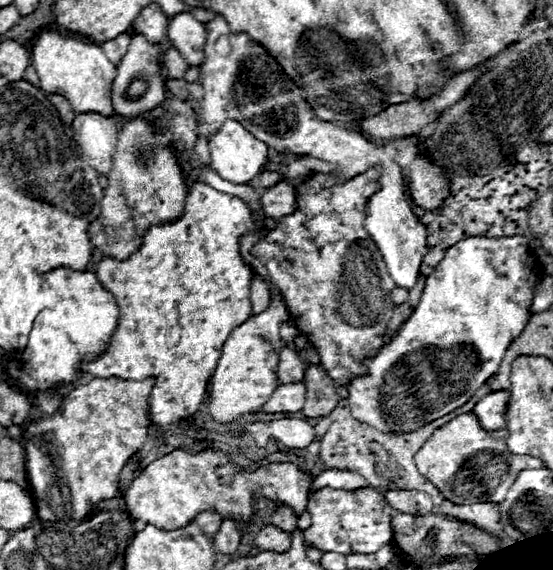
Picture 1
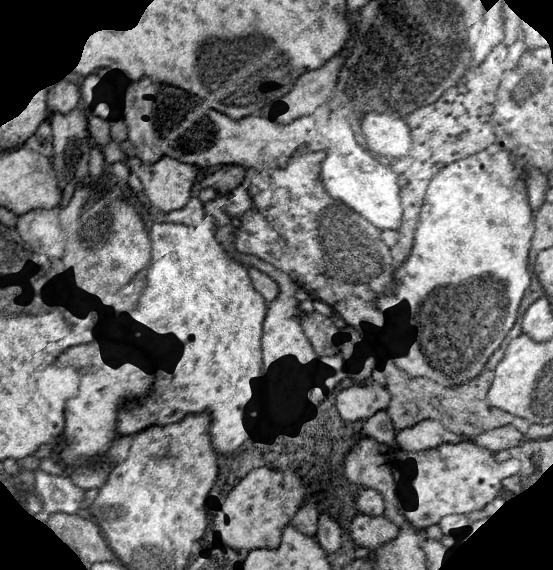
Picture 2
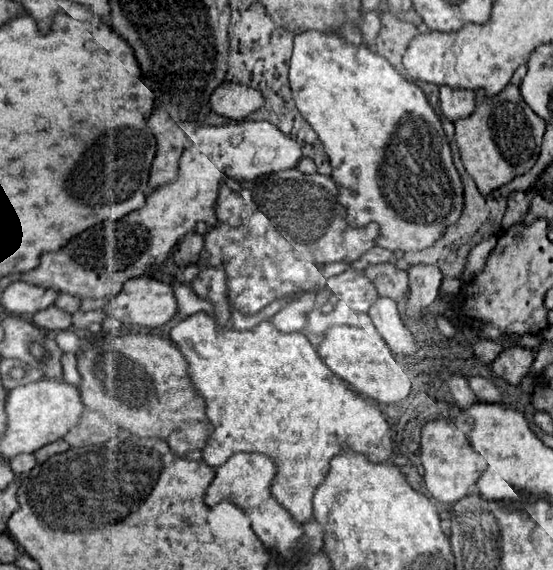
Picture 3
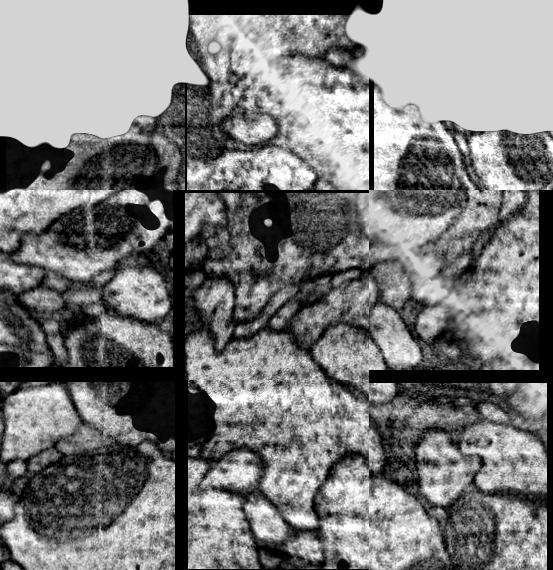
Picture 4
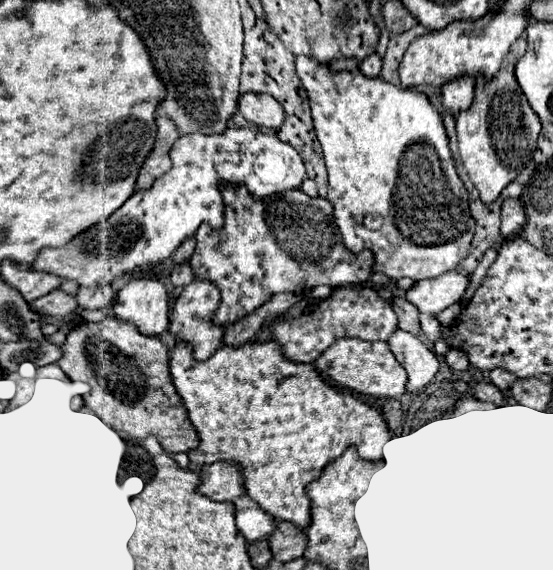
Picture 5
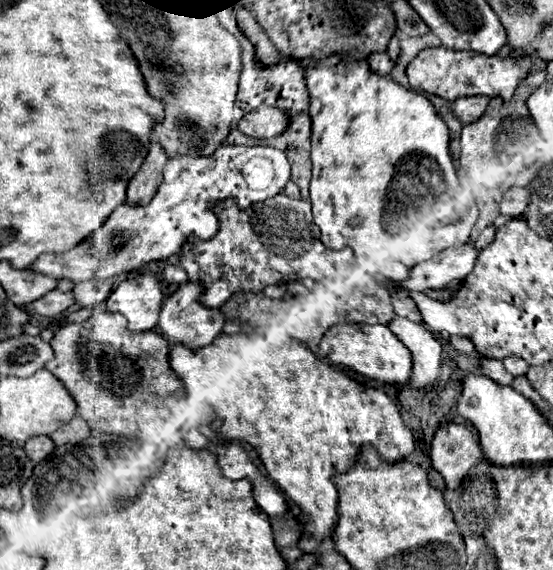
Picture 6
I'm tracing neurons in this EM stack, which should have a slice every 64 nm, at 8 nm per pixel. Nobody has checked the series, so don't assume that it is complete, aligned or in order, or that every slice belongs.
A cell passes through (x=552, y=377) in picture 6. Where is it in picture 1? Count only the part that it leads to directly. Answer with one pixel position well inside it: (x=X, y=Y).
(x=268, y=538)

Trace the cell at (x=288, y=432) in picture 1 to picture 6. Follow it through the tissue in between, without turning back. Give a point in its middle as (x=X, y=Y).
(x=450, y=266)

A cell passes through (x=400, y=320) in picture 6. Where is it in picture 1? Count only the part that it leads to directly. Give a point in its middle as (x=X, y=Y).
(x=286, y=399)

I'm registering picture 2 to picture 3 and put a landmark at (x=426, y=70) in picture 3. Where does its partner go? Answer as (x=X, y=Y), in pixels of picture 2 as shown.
(x=549, y=275)

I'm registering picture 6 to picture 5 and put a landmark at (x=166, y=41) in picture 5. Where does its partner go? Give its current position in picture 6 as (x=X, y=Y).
(x=154, y=65)

